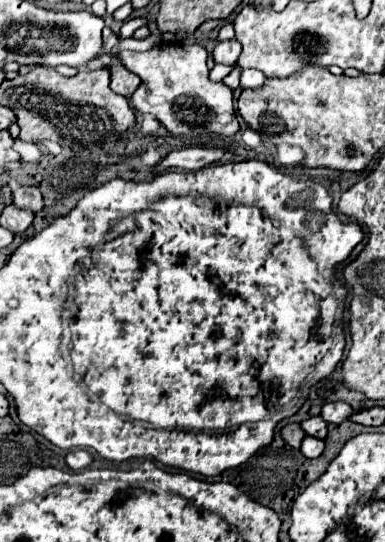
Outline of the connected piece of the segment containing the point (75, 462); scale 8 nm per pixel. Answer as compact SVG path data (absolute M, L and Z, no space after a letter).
M74 450L70 454L66 454L66 464L74 470L82 470L88 468L92 464L92 454L86 450Z

